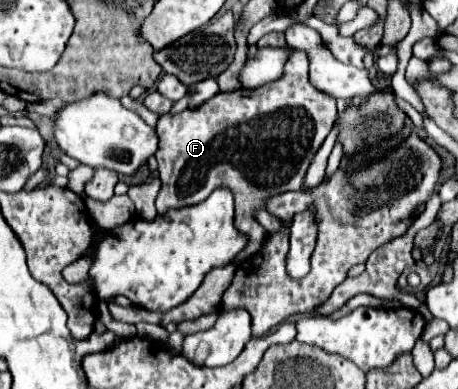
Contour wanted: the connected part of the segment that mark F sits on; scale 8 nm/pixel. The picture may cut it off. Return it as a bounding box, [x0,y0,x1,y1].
[155,52,337,264]

